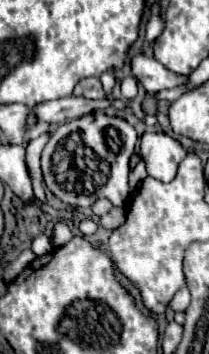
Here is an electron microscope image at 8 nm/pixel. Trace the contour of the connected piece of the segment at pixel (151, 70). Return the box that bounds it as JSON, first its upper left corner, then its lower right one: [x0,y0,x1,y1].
[132,54,188,94]

